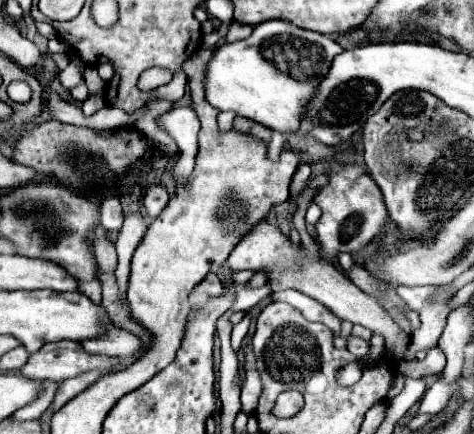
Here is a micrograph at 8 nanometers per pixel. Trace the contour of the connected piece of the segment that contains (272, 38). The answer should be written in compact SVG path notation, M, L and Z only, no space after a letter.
M286 21L260 23L248 39L226 43L216 49L206 69L206 99L220 111L234 111L240 117L284 133L288 147L298 151L304 161L336 159L334 147L318 143L312 135L300 133L300 121L304 119L304 111L310 105L318 83L324 79L334 57L342 51L344 49L328 35L302 31Z

